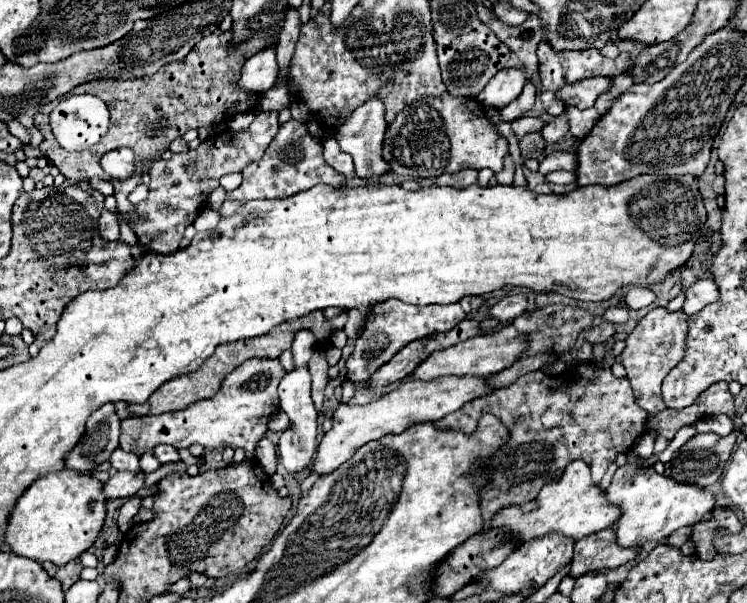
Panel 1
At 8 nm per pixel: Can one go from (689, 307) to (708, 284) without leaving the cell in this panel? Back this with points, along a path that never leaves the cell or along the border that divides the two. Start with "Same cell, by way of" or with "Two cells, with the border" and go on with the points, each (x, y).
Same cell, by way of (695, 304)

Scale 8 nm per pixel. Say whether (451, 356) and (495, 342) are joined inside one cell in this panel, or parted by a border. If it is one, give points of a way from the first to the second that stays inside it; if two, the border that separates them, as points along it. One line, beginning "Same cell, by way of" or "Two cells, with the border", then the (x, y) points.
Same cell, by way of (475, 353)

